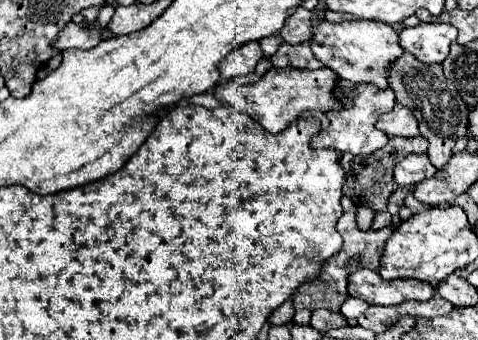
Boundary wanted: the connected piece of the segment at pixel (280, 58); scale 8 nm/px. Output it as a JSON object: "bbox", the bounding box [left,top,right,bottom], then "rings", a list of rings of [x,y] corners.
{"bbox":[271,42,323,70],"rings":[[[301,42],[301,44],[281,44],[277,48],[277,52],[271,56],[271,64],[275,68],[285,68],[285,66],[295,66],[295,68],[309,68],[309,70],[315,70],[315,68],[321,68],[323,62],[319,62],[313,52],[311,52],[311,46],[309,42]]]}

